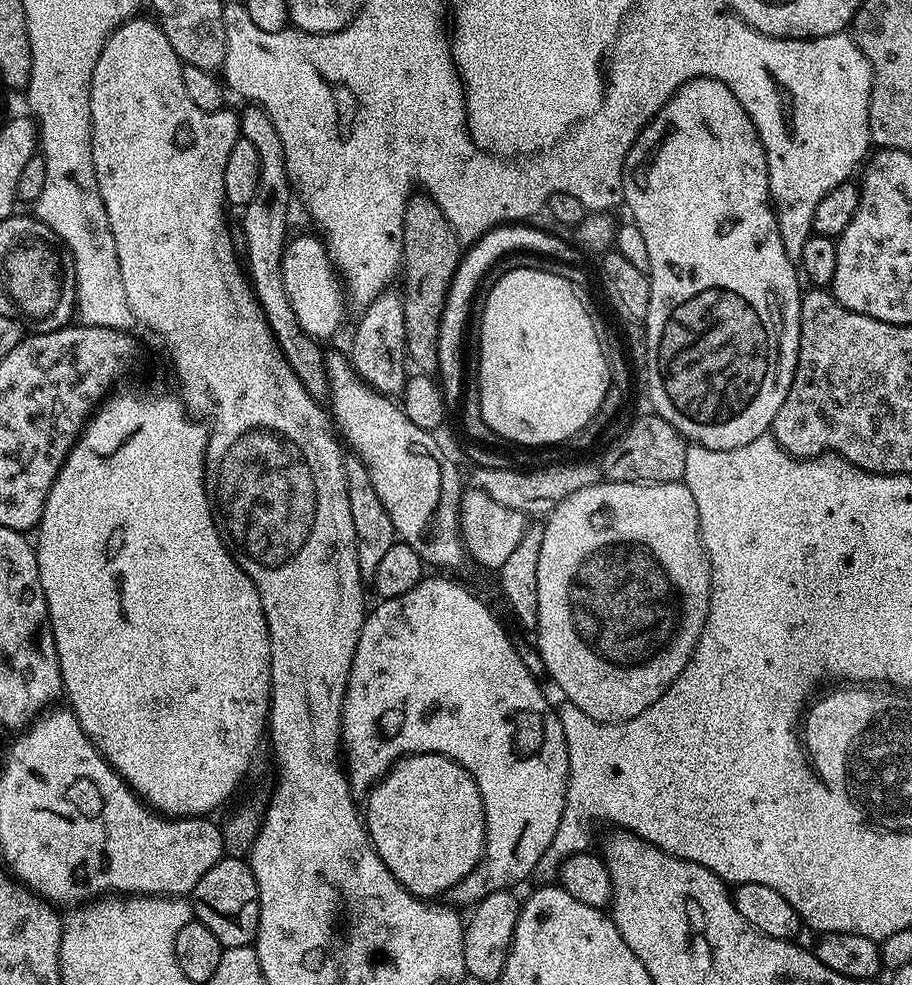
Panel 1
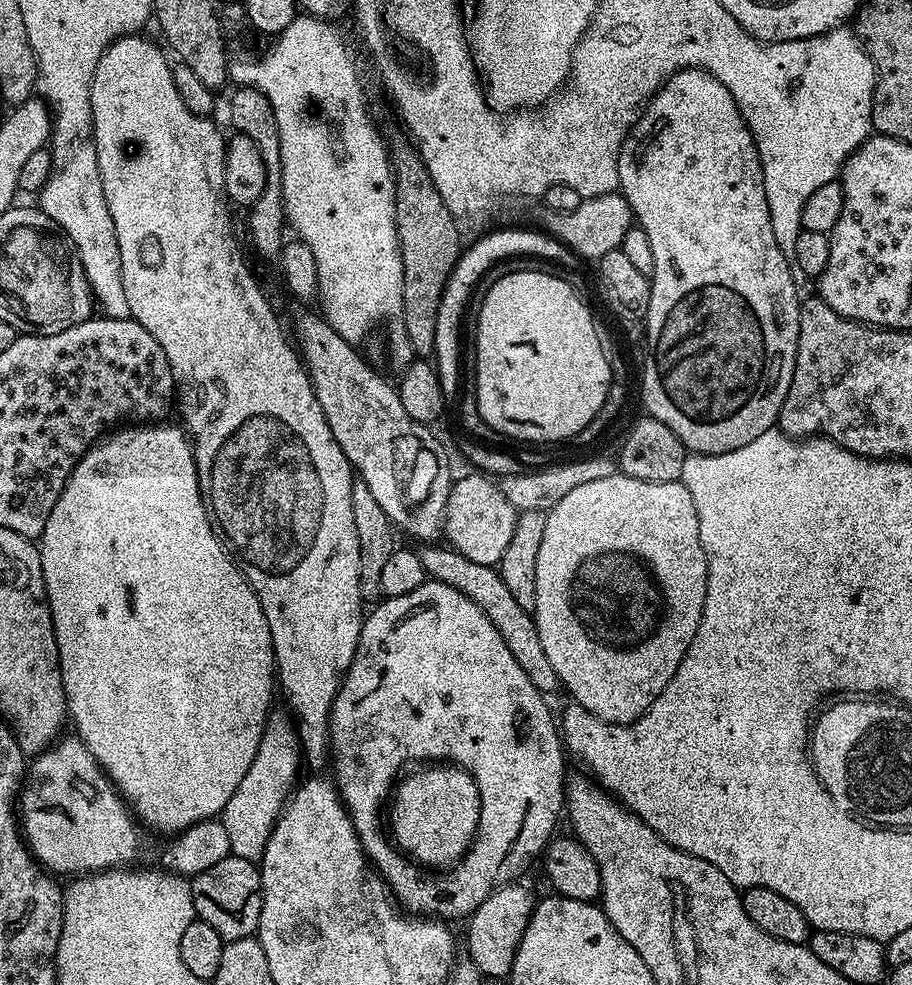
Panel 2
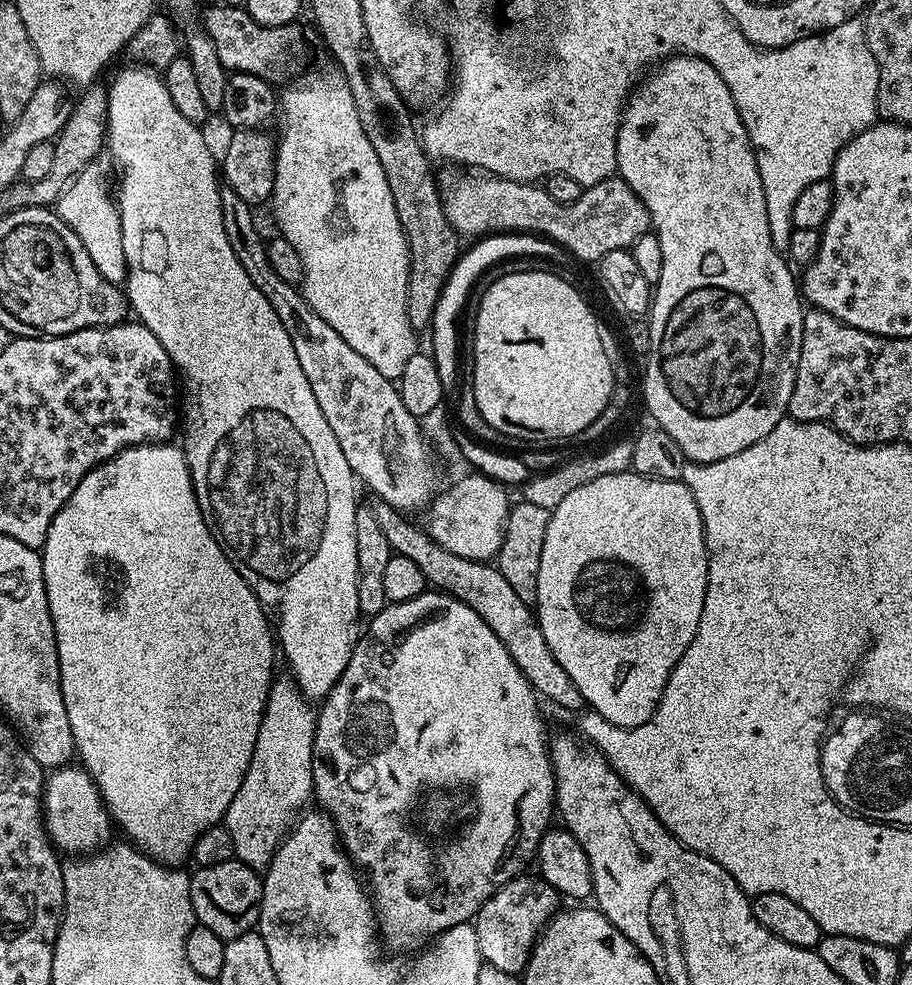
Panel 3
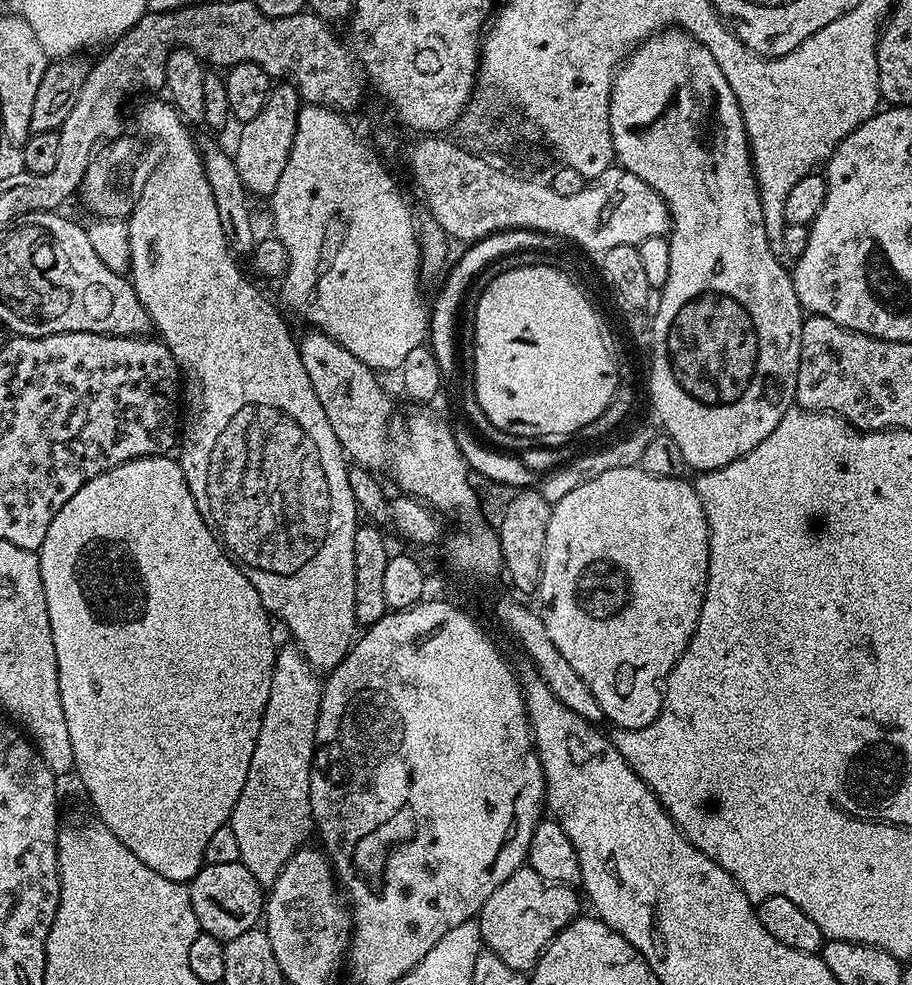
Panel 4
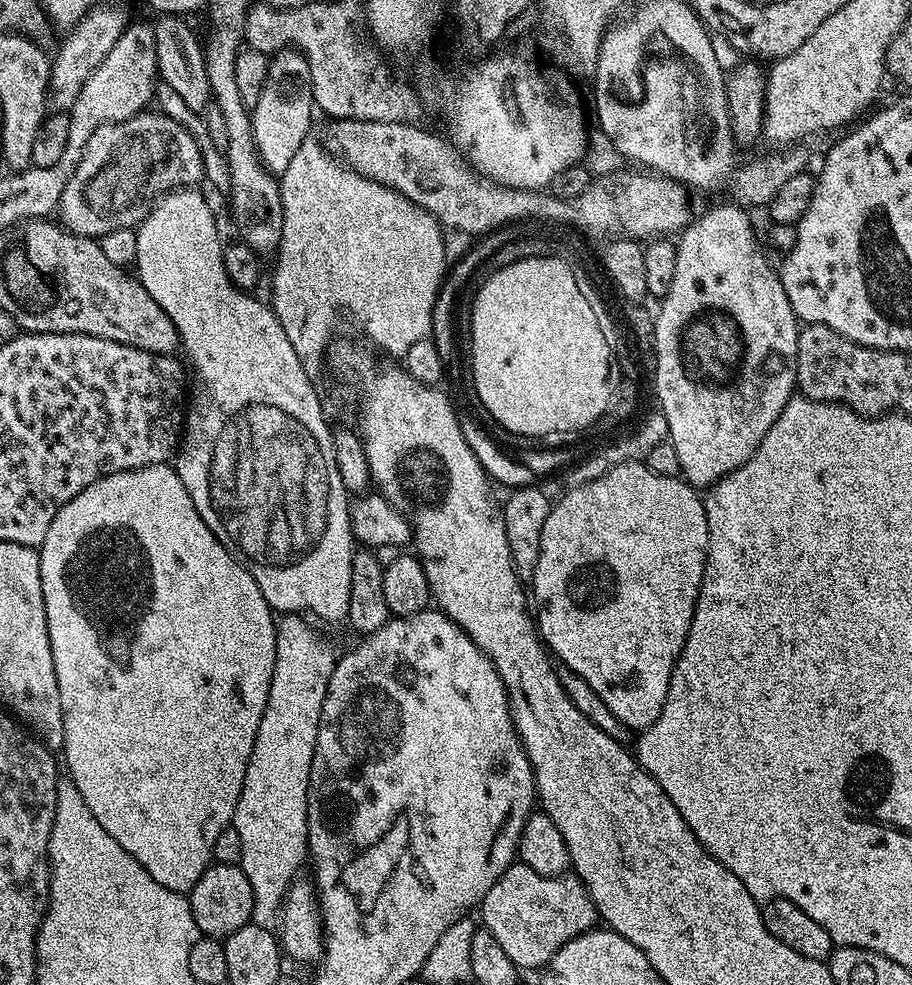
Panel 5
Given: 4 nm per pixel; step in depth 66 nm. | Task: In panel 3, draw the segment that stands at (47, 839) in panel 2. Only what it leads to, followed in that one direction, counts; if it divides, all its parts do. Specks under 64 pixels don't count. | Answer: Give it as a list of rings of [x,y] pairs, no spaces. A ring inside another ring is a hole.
[[[63,766],[47,773],[42,801],[44,822],[48,839],[61,853],[88,854],[99,849],[100,840],[107,838],[110,815],[91,774],[85,772],[83,767],[72,767]]]

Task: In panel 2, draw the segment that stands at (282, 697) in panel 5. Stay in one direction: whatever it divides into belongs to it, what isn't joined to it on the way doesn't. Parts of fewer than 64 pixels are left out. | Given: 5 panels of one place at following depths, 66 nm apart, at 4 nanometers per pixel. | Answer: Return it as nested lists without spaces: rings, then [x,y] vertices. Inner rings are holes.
[[[273,715],[269,719],[258,754],[254,754],[254,762],[250,762],[250,770],[246,770],[246,778],[238,782],[238,790],[234,790],[230,802],[226,802],[224,811],[218,817],[226,830],[231,855],[238,858],[259,861],[266,850],[266,842],[274,830],[276,819],[298,783],[296,771],[302,765],[302,749],[293,721],[285,716]]]

